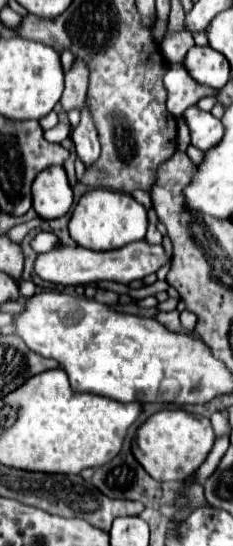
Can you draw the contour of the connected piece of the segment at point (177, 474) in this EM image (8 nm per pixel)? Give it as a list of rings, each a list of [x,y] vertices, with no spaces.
[[[163,409],[151,415],[135,435],[131,447],[141,467],[157,481],[183,481],[193,475],[215,443],[215,433],[207,417],[191,415],[181,409]]]

